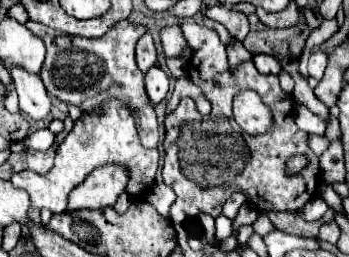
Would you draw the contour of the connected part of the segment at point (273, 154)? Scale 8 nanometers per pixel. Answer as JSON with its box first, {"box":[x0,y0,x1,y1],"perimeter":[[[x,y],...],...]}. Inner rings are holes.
{"box":[164,23,320,224],"perimeter":[[[180,23],[184,39],[192,47],[194,55],[190,59],[190,79],[210,79],[210,103],[212,115],[202,117],[194,109],[192,99],[182,99],[178,107],[166,115],[166,139],[164,139],[164,183],[170,185],[176,193],[176,203],[172,205],[173,224],[182,224],[186,217],[196,217],[200,213],[208,213],[218,217],[224,201],[234,191],[246,193],[250,205],[258,211],[276,210],[296,213],[316,195],[320,183],[320,165],[318,155],[314,155],[308,147],[308,133],[300,131],[294,123],[294,99],[286,91],[282,91],[278,77],[262,75],[254,67],[252,61],[242,63],[236,73],[228,71],[226,47],[222,45],[218,33],[206,25],[198,23]],[[242,89],[256,91],[262,101],[272,109],[274,127],[270,133],[252,137],[244,133],[234,117],[232,117],[232,101],[234,95]],[[218,149],[232,149],[232,157],[218,155]],[[294,153],[310,155],[308,167],[300,175],[288,177],[284,173],[286,159]]]}

